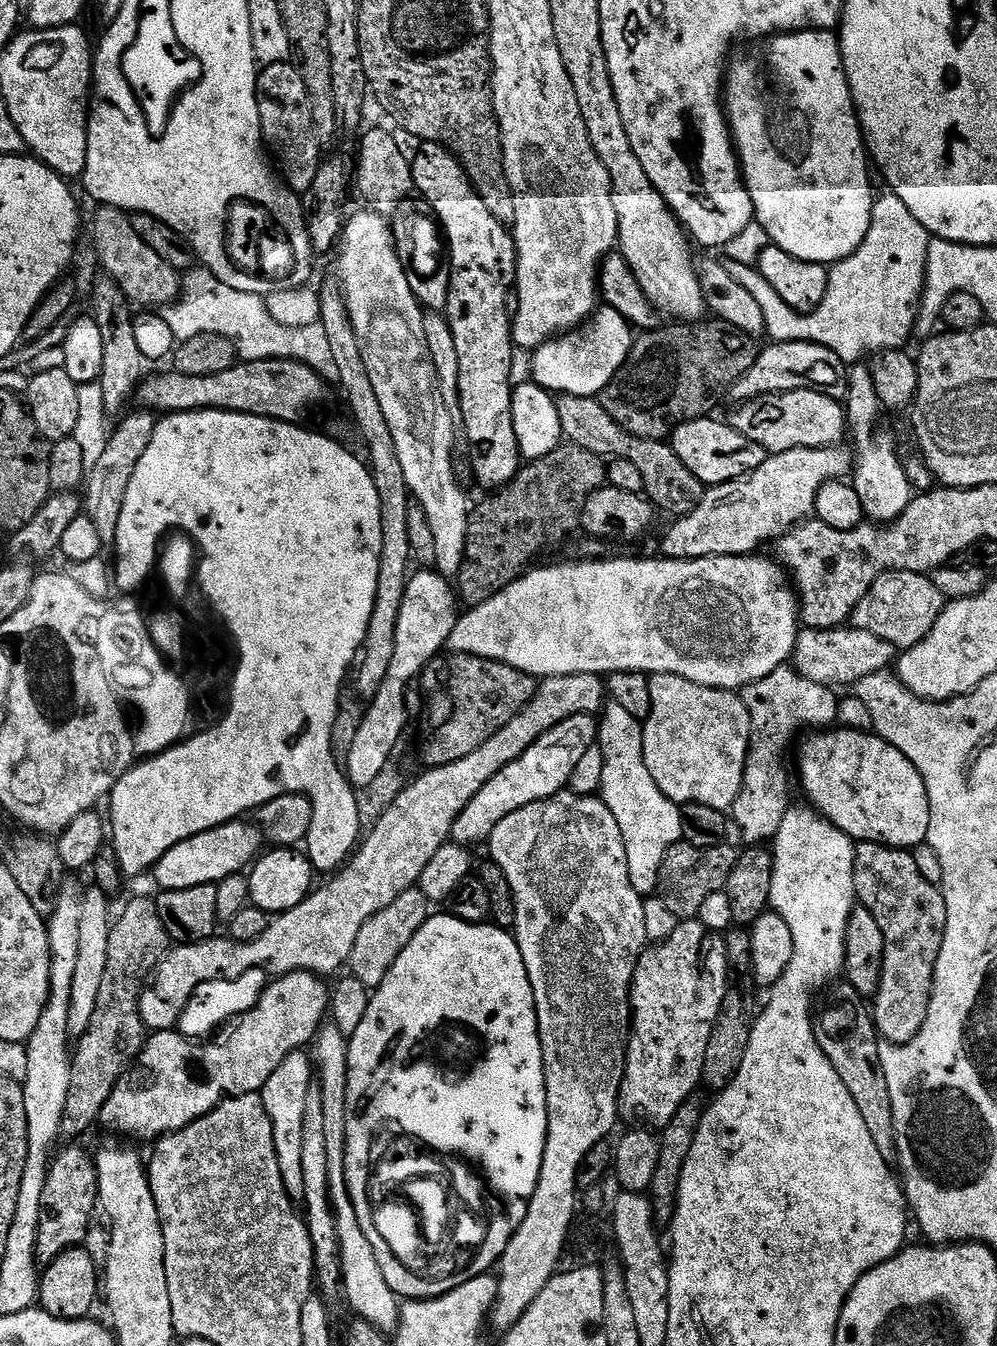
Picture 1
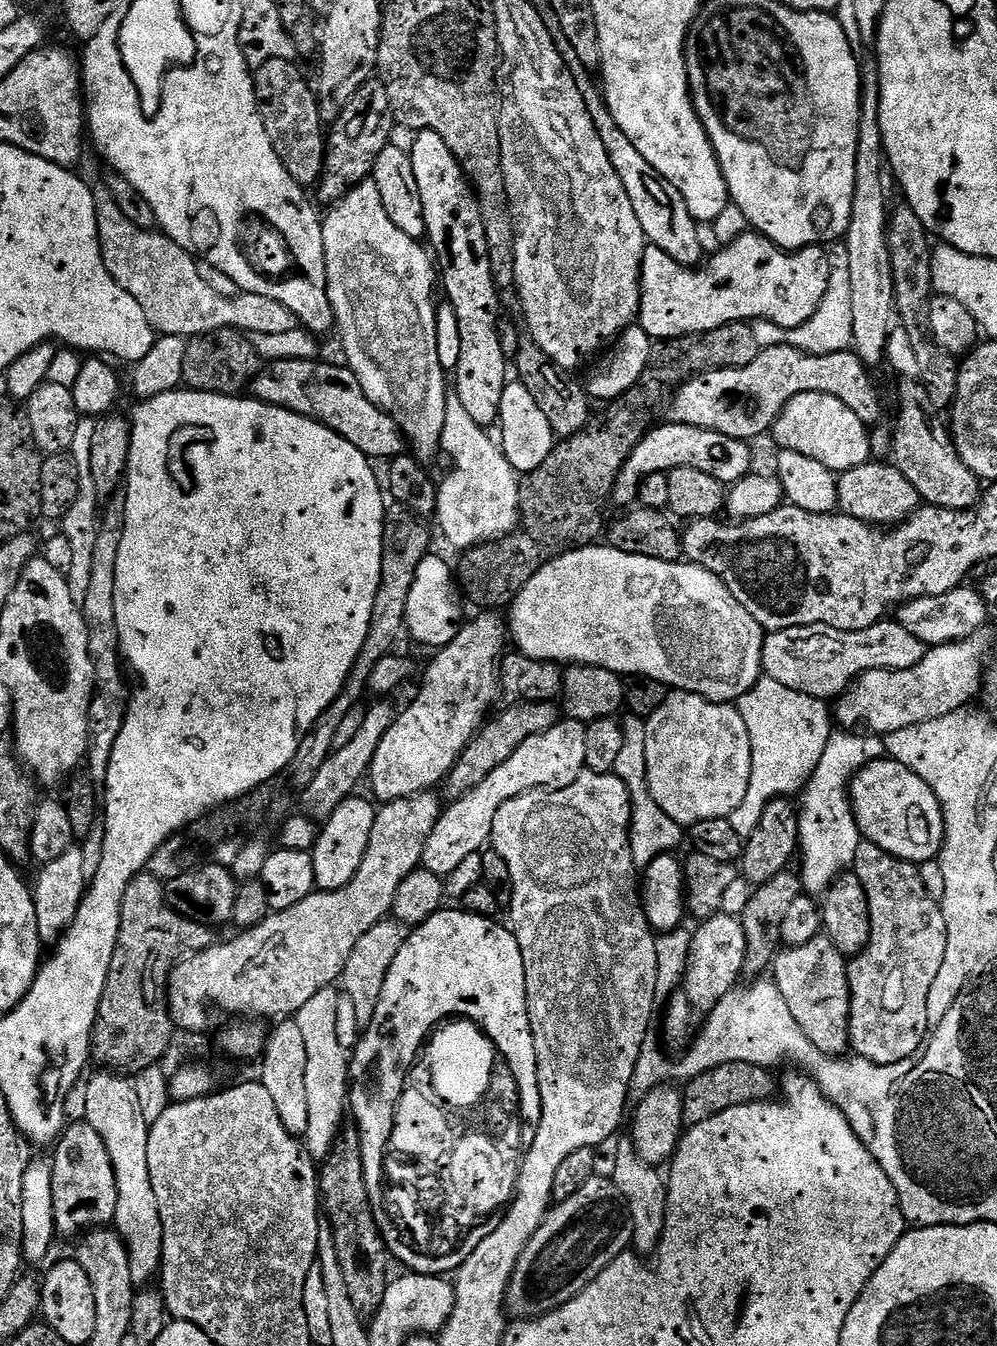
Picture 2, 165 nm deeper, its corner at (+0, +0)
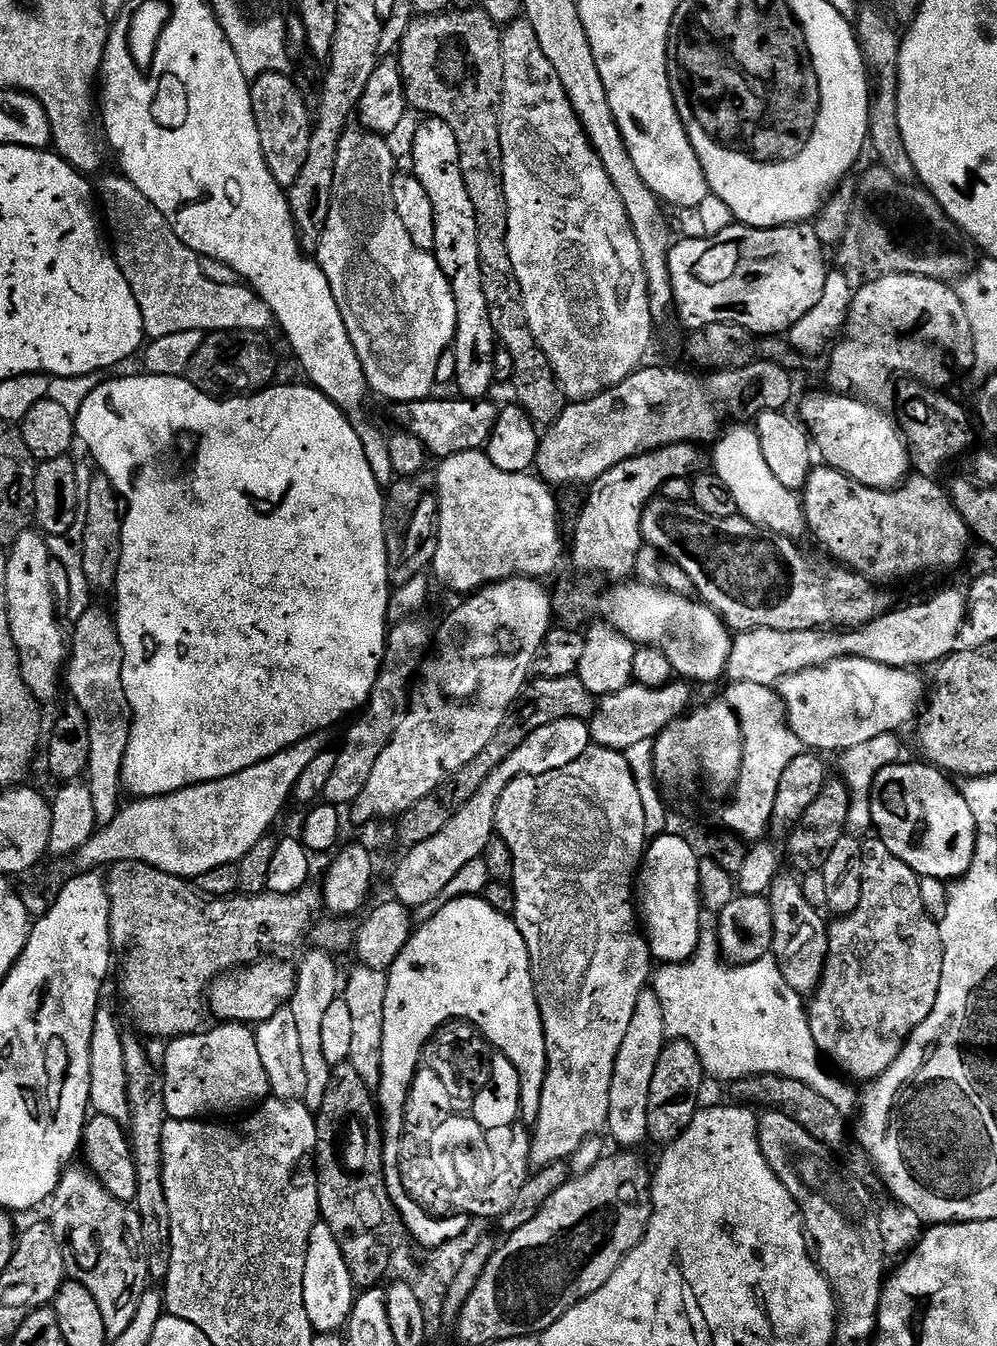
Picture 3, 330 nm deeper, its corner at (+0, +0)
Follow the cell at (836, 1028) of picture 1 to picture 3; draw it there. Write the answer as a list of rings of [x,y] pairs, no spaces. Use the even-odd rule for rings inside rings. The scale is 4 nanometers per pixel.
[[[781,871],[780,875],[774,878],[767,898],[774,922],[771,955],[778,962],[784,980],[794,991],[801,994],[815,993],[824,979],[824,967],[828,961],[829,921],[820,917],[823,916],[821,909],[806,902],[801,877],[791,871]]]

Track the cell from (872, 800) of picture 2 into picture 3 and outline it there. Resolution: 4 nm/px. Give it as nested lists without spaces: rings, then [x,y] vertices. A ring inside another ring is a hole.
[[[897,762],[886,766],[876,776],[876,781],[872,787],[872,828],[875,835],[883,840],[884,845],[890,850],[890,854],[902,858],[902,862],[906,862],[906,866],[914,869],[917,876],[929,876],[930,878],[938,878],[945,882],[959,880],[960,877],[967,874],[974,862],[974,854],[976,853],[976,819],[974,814],[970,814],[970,806],[966,806],[966,798],[960,792],[959,787],[945,773],[927,762],[919,762],[920,764],[904,763]]]

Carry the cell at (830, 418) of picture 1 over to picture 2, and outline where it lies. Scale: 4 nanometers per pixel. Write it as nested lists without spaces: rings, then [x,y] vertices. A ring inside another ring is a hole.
[[[798,394],[773,421],[770,436],[776,439],[777,449],[806,454],[806,458],[822,462],[822,466],[837,474],[869,463],[872,456],[869,429],[850,406],[842,406],[842,402],[830,398],[830,394]]]

